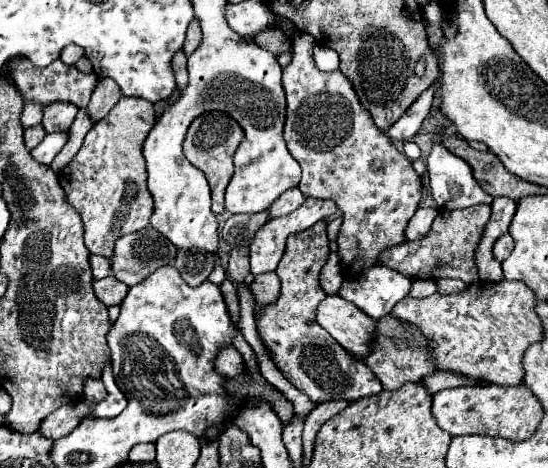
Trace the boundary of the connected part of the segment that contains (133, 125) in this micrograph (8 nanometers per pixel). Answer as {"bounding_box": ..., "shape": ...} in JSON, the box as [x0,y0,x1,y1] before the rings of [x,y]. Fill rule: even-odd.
{"bounding_box":[59,95,153,257],"shape":[[[123,95],[115,109],[89,129],[73,161],[59,171],[59,181],[67,199],[83,219],[85,245],[93,255],[113,257],[115,241],[121,235],[149,225],[153,215],[153,197],[147,189],[147,167],[141,149],[153,125],[153,103]]]}

